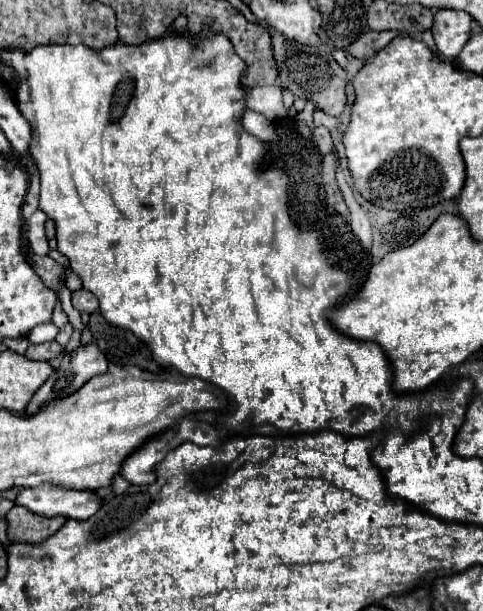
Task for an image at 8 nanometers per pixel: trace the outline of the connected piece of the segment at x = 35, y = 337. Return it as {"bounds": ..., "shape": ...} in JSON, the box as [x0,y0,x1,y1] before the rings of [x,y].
{"bounds":[29,322,57,344],"shape":[[[49,322],[49,324],[39,324],[39,326],[35,326],[31,332],[29,332],[29,342],[31,344],[43,344],[43,342],[53,342],[55,340],[55,336],[57,336],[57,328],[53,326],[53,322]]]}

